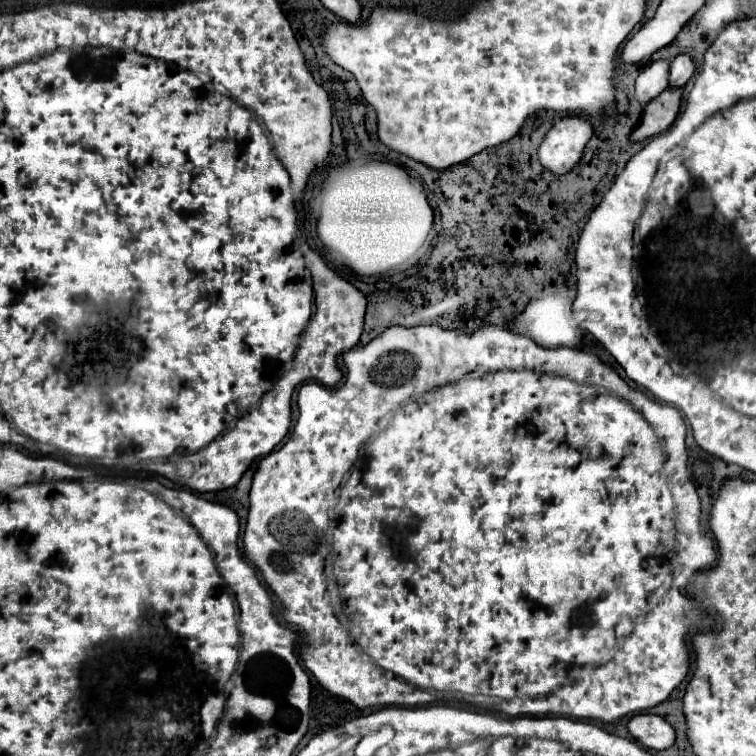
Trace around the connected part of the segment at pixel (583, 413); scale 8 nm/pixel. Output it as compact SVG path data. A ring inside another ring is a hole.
M420 325L420 327L388 327L382 335L378 335L376 339L372 339L366 347L356 347L352 351L344 353L344 367L346 367L346 379L342 381L342 385L334 385L334 387L326 387L320 383L304 383L298 391L298 419L294 425L294 431L288 435L288 439L284 441L284 445L276 451L272 451L270 455L266 455L264 459L260 459L256 471L254 471L254 479L252 479L252 489L250 489L250 511L248 511L248 519L246 519L246 531L244 531L244 555L246 559L260 571L262 579L268 583L270 591L274 593L276 601L280 601L280 619L294 627L296 633L300 635L300 657L306 665L306 669L318 679L318 683L332 695L348 699L350 703L354 703L358 709L366 709L366 707L416 707L416 705L430 705L436 703L436 693L430 691L422 691L422 689L432 691L458 691L456 701L465 702L475 707L493 706L496 711L510 717L516 715L564 715L579 720L596 720L604 723L614 723L620 721L622 717L630 715L630 713L640 713L646 709L652 709L656 705L660 705L662 701L666 701L670 697L670 693L680 685L680 681L688 675L690 669L690 651L688 651L688 639L694 633L700 631L716 631L716 623L712 623L712 617L702 613L694 601L694 597L688 597L694 589L696 583L696 573L704 571L706 567L710 567L716 561L716 549L714 549L714 541L712 537L708 537L706 533L702 533L700 529L700 499L698 493L694 489L694 485L690 480L690 471L687 465L688 452L685 444L686 425L682 415L670 407L670 405L662 405L652 401L650 397L646 397L644 393L628 387L626 381L620 379L620 375L606 363L602 363L596 355L580 351L580 349L568 349L568 347L556 347L556 349L544 349L540 345L536 345L532 339L528 339L526 335L518 335L508 331L506 327L498 327L498 325L482 325L480 329L476 329L472 335L470 333L462 333L462 331L446 331L438 325ZM630 403L644 415L644 419L640 419L640 413L630 405ZM363 463L365 467L359 466ZM350 473L350 477L346 479L346 483L340 487L342 479ZM340 487L340 499L334 507L336 513L336 529L334 529L334 543L330 552L330 541L328 541L328 529L330 529L330 495Z

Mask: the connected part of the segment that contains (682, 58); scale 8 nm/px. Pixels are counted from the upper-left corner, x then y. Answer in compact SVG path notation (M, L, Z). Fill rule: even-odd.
M678 55L670 63L670 87L684 87L694 75L696 65L690 55Z

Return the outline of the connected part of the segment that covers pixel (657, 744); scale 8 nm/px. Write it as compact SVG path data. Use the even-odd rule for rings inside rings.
M652 713L634 715L628 721L628 731L640 745L654 751L664 751L672 747L676 741L674 729L662 717L652 715Z

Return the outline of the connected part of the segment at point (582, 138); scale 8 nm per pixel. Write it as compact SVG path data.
M564 117L544 137L538 157L552 173L570 171L582 157L584 145L592 137L592 125L584 117Z

